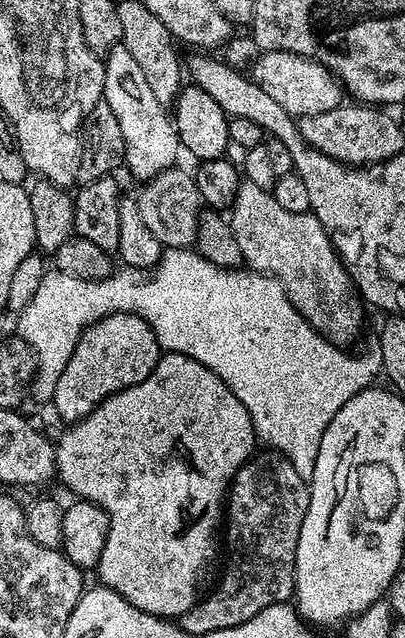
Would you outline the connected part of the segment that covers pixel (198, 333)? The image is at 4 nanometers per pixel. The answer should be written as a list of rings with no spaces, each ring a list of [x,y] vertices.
[[[167,248],[150,273],[123,268],[109,278],[85,280],[77,276],[49,272],[37,287],[37,293],[23,310],[18,311],[19,334],[35,353],[35,377],[29,383],[29,394],[39,402],[50,403],[55,396],[55,385],[73,356],[73,348],[81,340],[84,330],[110,314],[136,314],[143,318],[153,332],[160,351],[189,356],[209,368],[245,404],[255,425],[260,443],[268,442],[272,451],[281,453],[297,468],[297,476],[310,479],[313,464],[317,464],[317,448],[321,436],[329,428],[329,420],[357,392],[368,389],[381,370],[378,357],[366,362],[354,358],[333,342],[328,342],[318,330],[300,316],[289,300],[283,286],[270,274],[250,268],[227,270],[202,258],[191,248]]]

